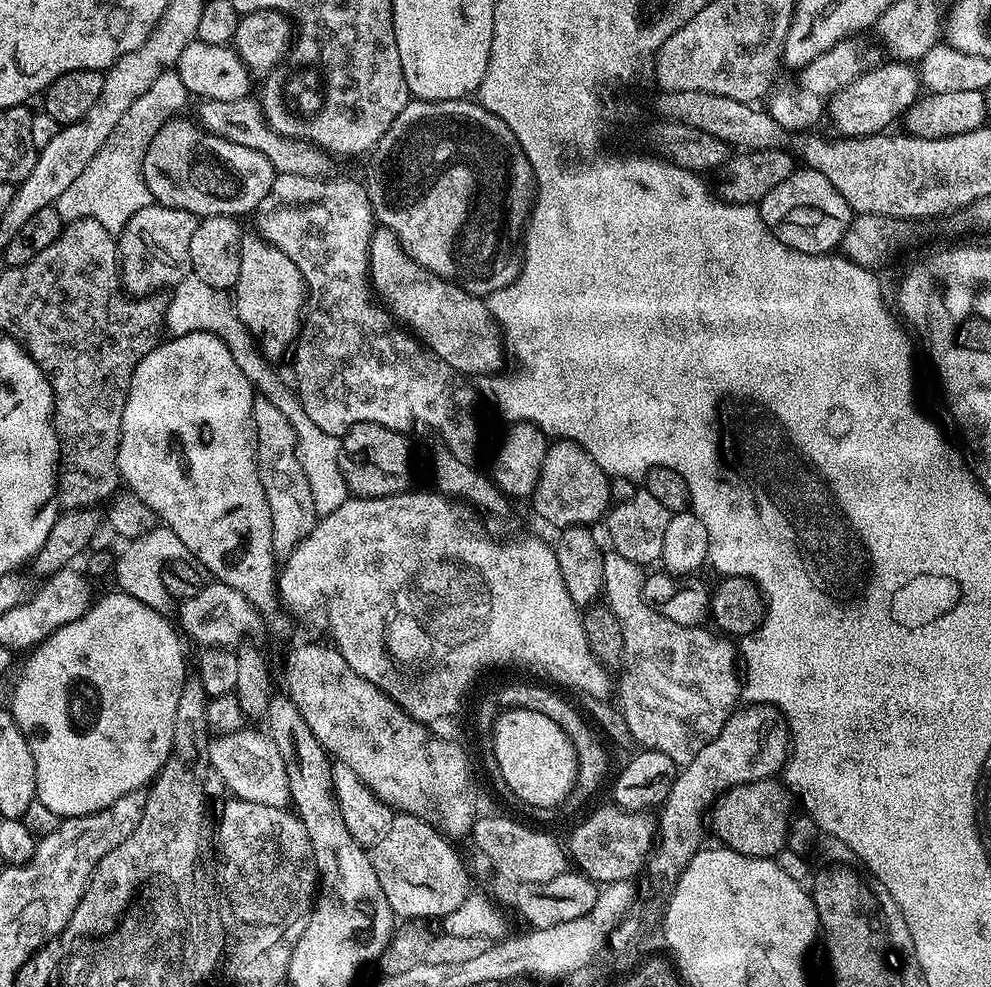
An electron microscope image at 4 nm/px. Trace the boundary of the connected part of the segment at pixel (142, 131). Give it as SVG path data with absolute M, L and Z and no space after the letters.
M177 71L162 73L150 90L131 104L97 154L59 196L56 207L60 216L68 222L81 219L98 221L115 236L123 232L126 222L139 208L153 203L144 167L150 142L165 122L179 113L177 111L189 98L190 93Z

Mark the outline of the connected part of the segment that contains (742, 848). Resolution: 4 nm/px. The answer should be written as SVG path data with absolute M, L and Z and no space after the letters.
M778 778L740 784L725 792L712 810L712 822L723 845L738 853L771 859L787 847L792 821L792 796Z

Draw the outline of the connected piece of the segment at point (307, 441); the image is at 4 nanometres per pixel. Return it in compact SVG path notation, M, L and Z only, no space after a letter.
M190 274L171 289L169 296L171 298L168 308L165 307L164 310L164 326L167 333L173 337L185 336L190 332L212 332L219 338L233 355L238 370L246 375L247 380L257 390L257 393L273 402L274 405L280 406L287 420L294 426L297 436L297 452L307 481L310 482L317 515L323 516L334 512L350 496L348 485L340 470L341 439L326 433L310 420L303 401L294 390L293 393L286 386L281 376L273 369L275 367L261 354L256 340L250 334L249 328L242 322L235 303L227 293L213 289L211 285L202 282L195 274Z

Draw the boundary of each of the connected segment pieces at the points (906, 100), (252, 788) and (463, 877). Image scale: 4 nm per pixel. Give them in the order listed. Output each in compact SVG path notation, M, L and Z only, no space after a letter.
M887 62L872 68L869 72L861 71L848 85L831 95L826 104L827 119L837 128L841 137L873 136L891 129L891 124L901 119L911 104L915 104L922 92L922 85L917 69L908 62Z
M241 726L217 735L208 746L208 763L224 779L225 786L232 791L229 793L235 799L287 809L290 804L288 764L282 758L271 735L264 730L259 732L256 728L259 727Z
M396 814L390 822L390 830L382 834L377 844L371 845L374 874L378 874L386 902L390 902L397 917L443 918L466 902L470 891L468 872L459 854L447 843L451 844L424 820L407 814Z

